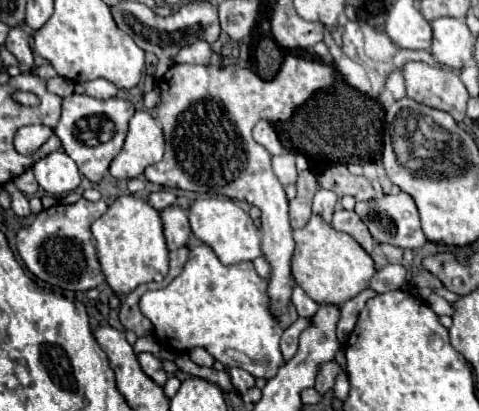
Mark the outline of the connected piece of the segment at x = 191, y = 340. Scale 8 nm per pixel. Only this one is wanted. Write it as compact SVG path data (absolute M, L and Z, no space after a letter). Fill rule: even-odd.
M202 243L190 249L182 273L176 279L172 279L170 285L144 293L144 297L140 299L140 309L144 301L144 315L152 321L154 335L166 349L180 353L180 351L190 351L194 347L204 347L224 367L242 367L254 377L270 379L276 373L276 369L282 365L282 353L278 347L282 329L268 311L266 285L268 281L254 271L250 261L226 267L218 261L216 253Z

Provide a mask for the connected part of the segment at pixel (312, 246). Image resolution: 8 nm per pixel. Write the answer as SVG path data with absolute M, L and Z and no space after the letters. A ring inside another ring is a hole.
M312 213L306 227L294 229L296 251L292 257L292 277L304 293L314 299L318 305L334 303L344 305L348 299L358 295L368 287L370 277L374 275L372 257L346 233L332 229L320 215Z

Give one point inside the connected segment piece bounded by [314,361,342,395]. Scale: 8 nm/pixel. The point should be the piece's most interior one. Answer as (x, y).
(325, 381)

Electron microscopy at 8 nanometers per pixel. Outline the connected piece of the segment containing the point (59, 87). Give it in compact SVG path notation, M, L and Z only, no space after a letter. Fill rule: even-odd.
M54 77L54 79L48 79L46 81L46 89L50 93L56 93L60 97L66 97L66 95L72 95L74 93L74 83L64 79L64 77Z

